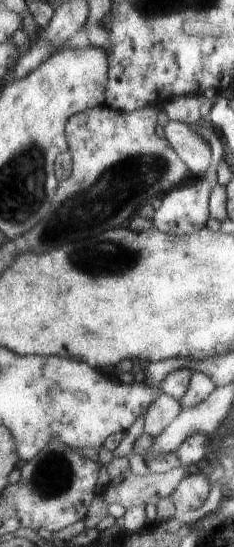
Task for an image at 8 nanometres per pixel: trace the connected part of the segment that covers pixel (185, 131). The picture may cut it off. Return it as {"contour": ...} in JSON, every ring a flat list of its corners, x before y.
{"contour":[[171,121,165,131,190,171,200,177,205,176,212,163,212,145,187,123]]}

